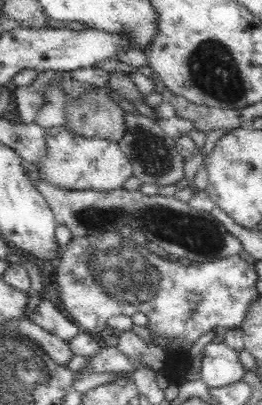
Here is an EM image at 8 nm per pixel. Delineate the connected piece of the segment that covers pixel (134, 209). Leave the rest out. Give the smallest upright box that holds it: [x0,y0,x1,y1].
[26,166,242,263]

